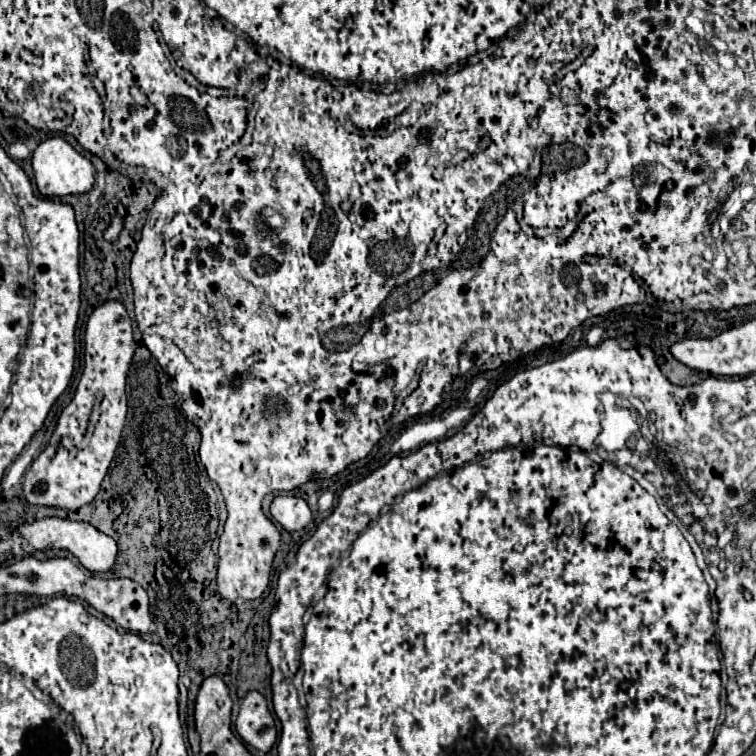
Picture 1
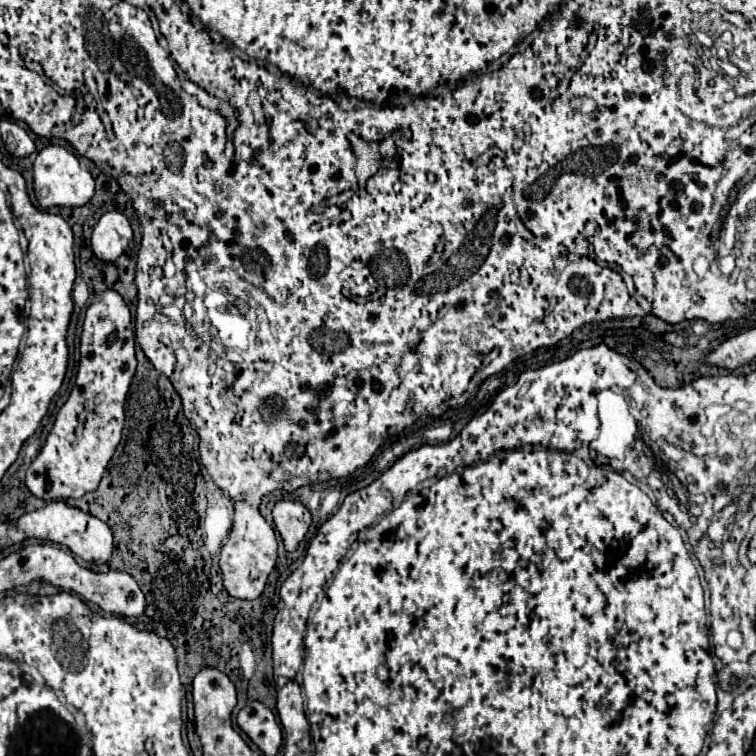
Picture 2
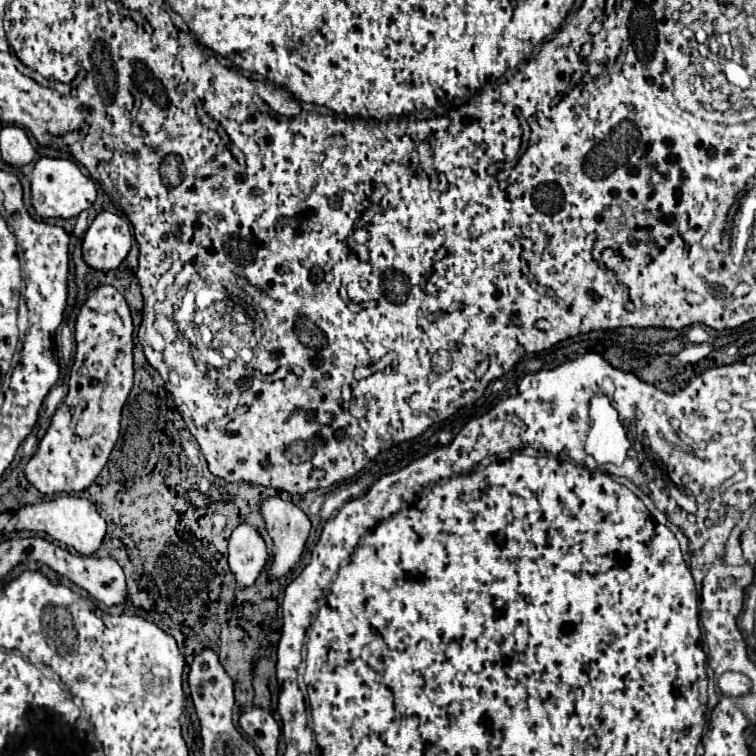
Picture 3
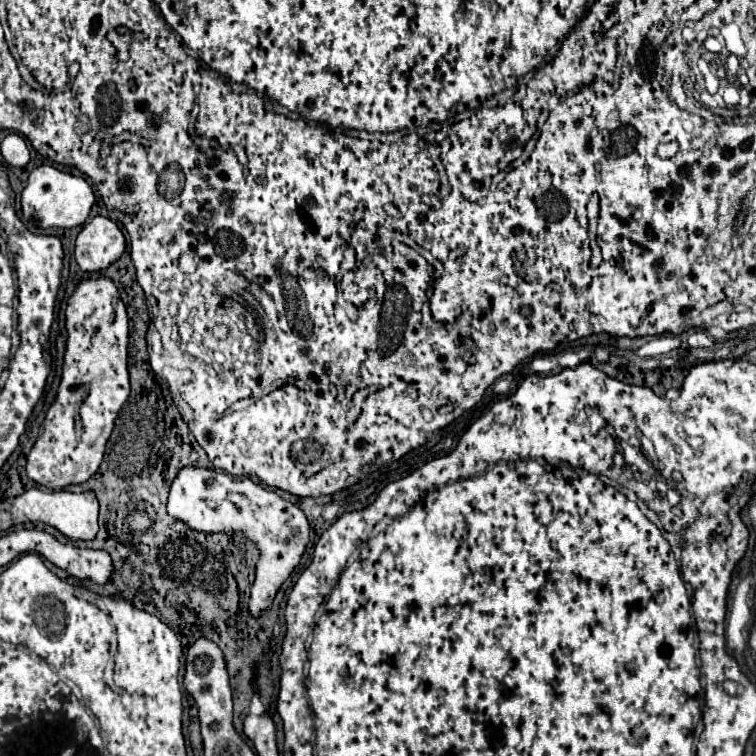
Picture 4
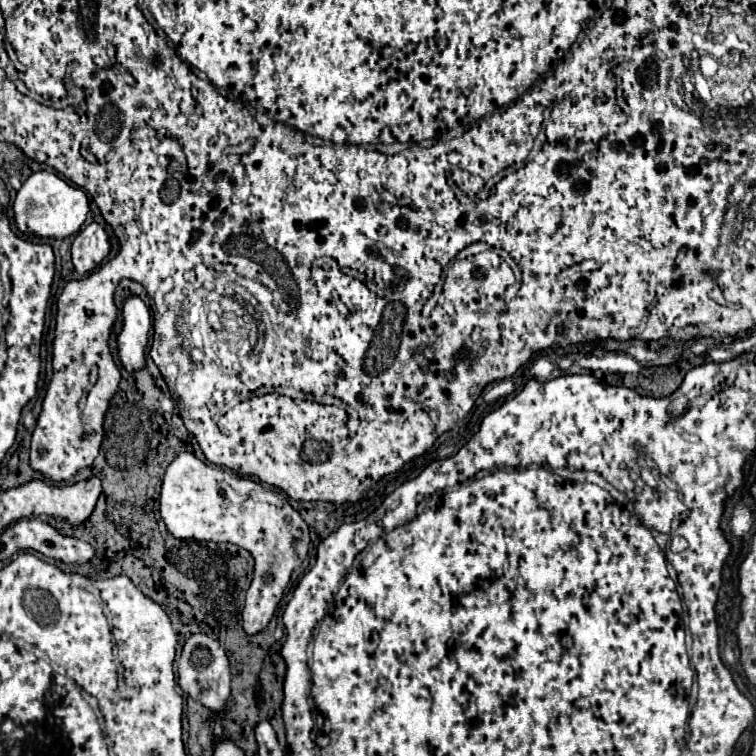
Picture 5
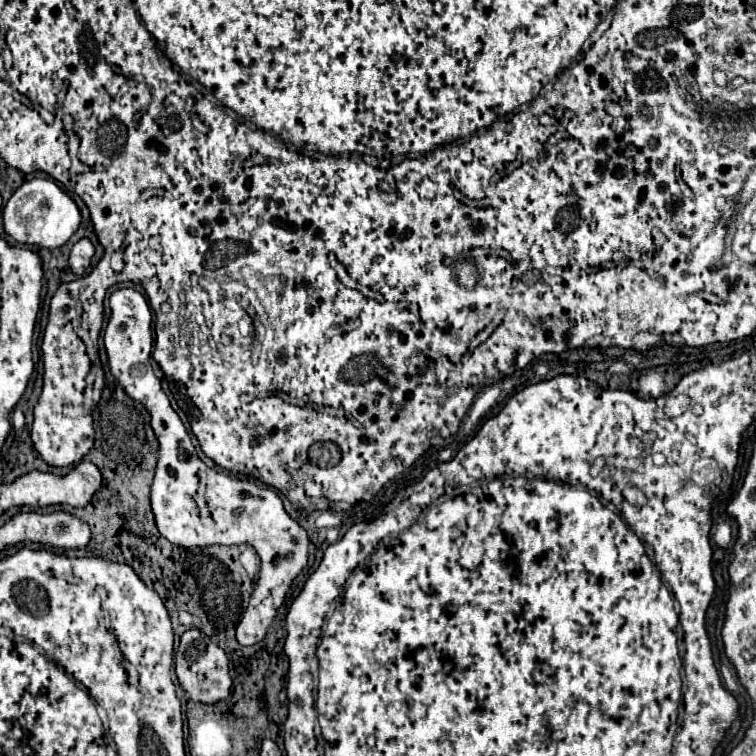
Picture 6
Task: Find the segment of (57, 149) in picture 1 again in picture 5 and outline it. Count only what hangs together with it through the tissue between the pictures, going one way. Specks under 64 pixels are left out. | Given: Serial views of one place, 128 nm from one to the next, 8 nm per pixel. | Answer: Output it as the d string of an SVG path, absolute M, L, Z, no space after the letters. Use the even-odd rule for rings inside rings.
M48 170L34 172L22 184L14 200L14 214L16 214L16 224L20 232L26 234L28 230L42 238L66 238L76 234L84 224L88 212L90 212L90 206L88 206L86 192L78 186L68 184L64 178Z

